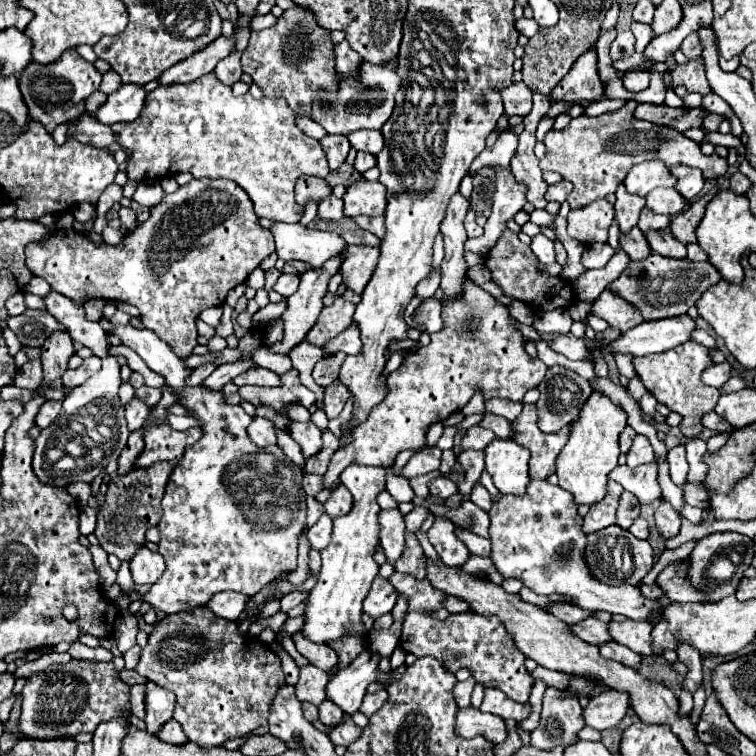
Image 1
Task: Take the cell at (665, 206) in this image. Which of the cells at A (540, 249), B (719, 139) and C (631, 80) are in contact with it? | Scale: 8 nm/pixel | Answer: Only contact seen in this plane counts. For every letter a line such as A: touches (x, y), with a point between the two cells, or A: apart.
A: apart
B: apart
C: apart

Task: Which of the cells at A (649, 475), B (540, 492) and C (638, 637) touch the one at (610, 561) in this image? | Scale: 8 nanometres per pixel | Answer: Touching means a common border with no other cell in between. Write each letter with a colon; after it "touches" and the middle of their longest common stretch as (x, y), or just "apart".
A: apart
B: touches (595, 577)
C: apart

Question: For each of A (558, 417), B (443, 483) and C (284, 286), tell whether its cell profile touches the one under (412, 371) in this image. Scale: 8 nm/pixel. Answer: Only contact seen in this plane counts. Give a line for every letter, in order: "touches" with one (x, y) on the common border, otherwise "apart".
A: touches (542, 377)
B: apart
C: apart

